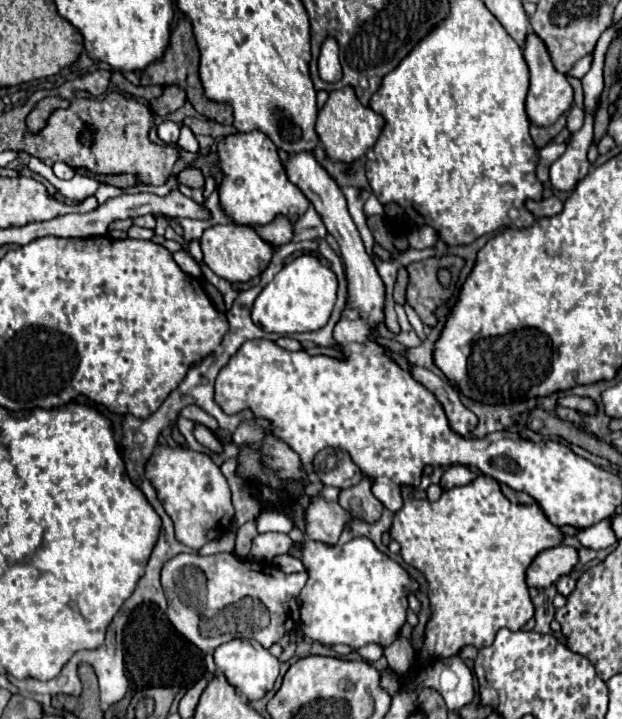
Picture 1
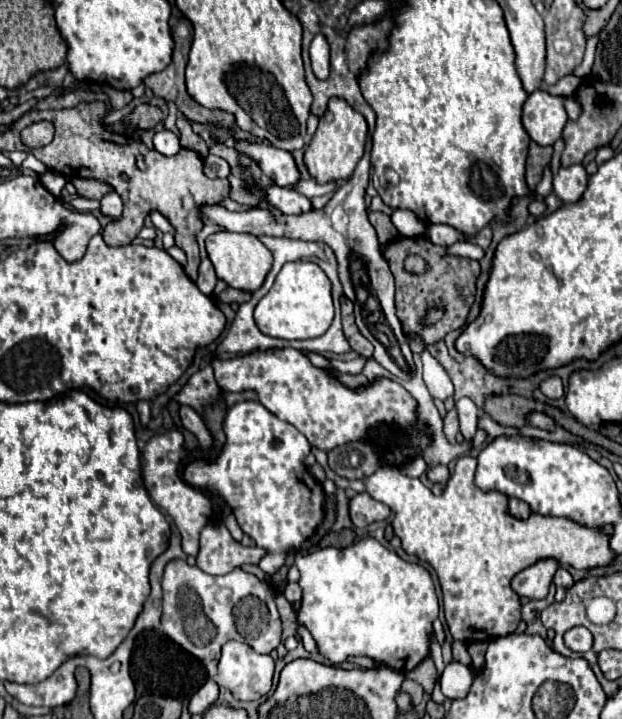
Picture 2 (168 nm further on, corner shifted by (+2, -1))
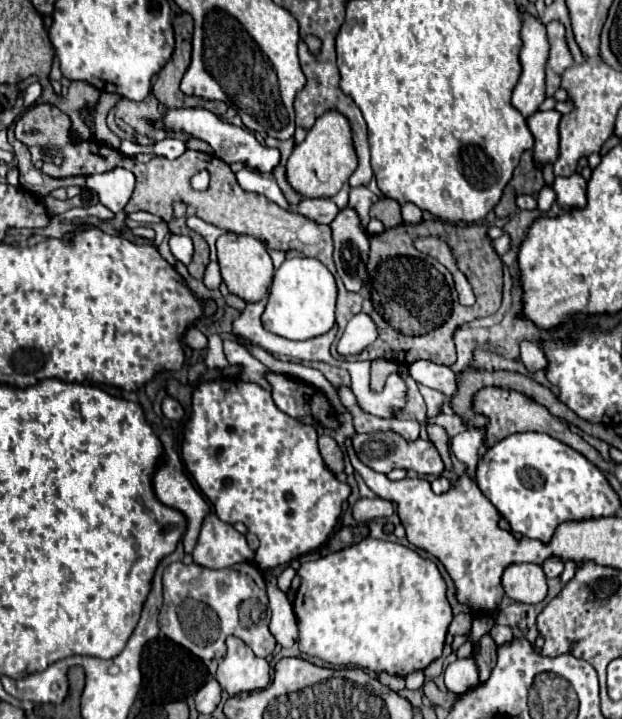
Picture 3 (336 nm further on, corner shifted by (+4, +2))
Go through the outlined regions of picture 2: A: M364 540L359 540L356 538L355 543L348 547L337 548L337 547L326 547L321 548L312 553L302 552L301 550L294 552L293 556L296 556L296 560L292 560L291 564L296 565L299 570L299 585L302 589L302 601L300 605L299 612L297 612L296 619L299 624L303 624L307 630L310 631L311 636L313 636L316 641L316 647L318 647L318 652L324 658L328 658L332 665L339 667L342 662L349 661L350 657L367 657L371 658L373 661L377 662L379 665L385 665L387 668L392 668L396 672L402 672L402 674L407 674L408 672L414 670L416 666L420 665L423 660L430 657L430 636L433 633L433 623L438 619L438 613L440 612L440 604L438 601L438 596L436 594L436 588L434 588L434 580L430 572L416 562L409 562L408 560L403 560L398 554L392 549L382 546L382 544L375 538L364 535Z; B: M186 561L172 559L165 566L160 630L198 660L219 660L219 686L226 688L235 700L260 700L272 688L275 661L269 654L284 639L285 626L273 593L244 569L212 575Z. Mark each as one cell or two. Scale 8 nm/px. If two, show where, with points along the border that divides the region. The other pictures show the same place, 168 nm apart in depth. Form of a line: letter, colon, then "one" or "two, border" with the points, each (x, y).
A: one
B: two, border (268, 655), (255, 651), (243, 641), (228, 639), (221, 646), (219, 659)

